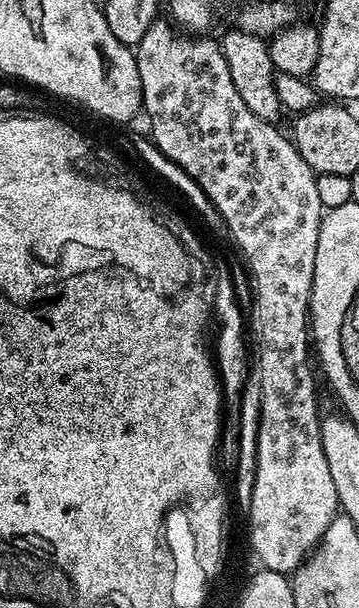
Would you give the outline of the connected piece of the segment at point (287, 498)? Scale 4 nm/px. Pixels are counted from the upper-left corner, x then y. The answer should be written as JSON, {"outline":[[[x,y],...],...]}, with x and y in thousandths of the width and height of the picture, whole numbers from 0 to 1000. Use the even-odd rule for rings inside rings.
{"outline":[[[437,33],[415,39],[415,53],[393,59],[387,71],[370,77],[376,97],[382,99],[382,118],[393,125],[393,145],[398,146],[398,171],[393,181],[415,188],[423,199],[423,217],[418,229],[432,235],[437,245],[462,258],[510,278],[526,291],[546,298],[571,322],[602,337],[607,349],[624,357],[635,368],[641,390],[677,410],[677,424],[688,429],[688,444],[699,449],[699,516],[694,510],[694,556],[705,569],[721,576],[719,586],[708,587],[733,602],[733,635],[727,638],[727,658],[721,671],[721,712],[713,717],[713,776],[705,789],[702,806],[694,811],[699,821],[699,898],[721,916],[721,931],[738,938],[758,938],[774,944],[808,946],[833,936],[855,923],[869,905],[889,896],[900,878],[916,868],[916,862],[947,844],[944,824],[939,822],[939,803],[928,798],[928,781],[916,778],[916,762],[905,758],[905,737],[894,737],[894,673],[889,661],[877,656],[877,625],[866,618],[872,595],[855,590],[861,582],[861,512],[866,507],[866,469],[872,467],[872,441],[883,428],[883,388],[900,367],[903,344],[883,316],[883,296],[877,281],[838,263],[838,250],[827,250],[819,232],[799,227],[766,209],[763,199],[719,194],[671,164],[660,145],[649,145],[649,125],[638,125],[638,105],[627,105],[627,92],[610,79],[610,71],[588,59],[535,59],[521,53],[501,53],[474,35]]]}

